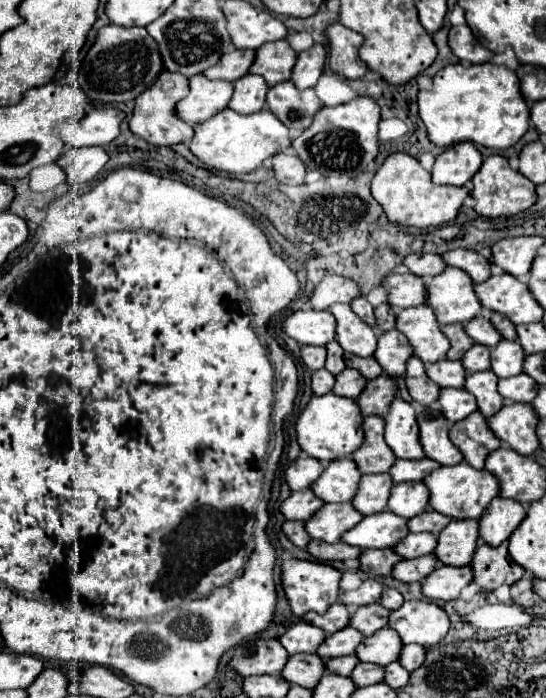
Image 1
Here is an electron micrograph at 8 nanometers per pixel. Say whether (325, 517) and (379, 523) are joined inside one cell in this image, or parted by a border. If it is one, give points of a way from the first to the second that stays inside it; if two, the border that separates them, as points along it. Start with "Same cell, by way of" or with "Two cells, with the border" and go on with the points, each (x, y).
Two cells, with the border (341, 541), (342, 534), (354, 528), (356, 524), (359, 524), (362, 521), (363, 517)

